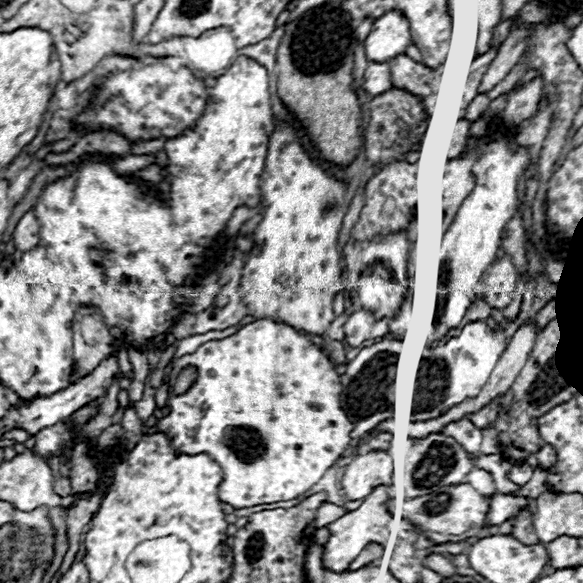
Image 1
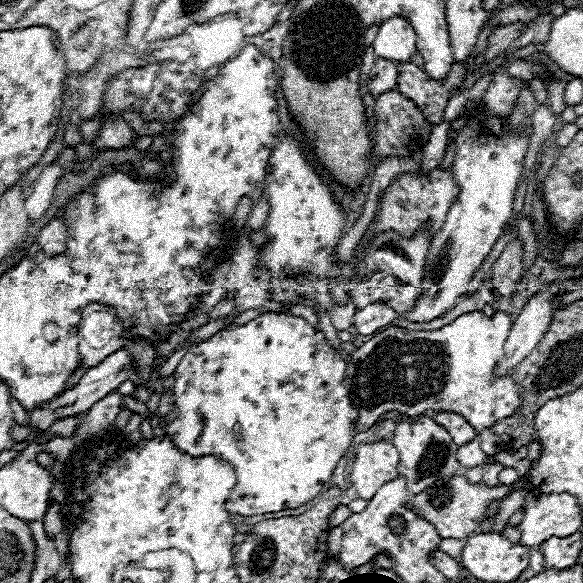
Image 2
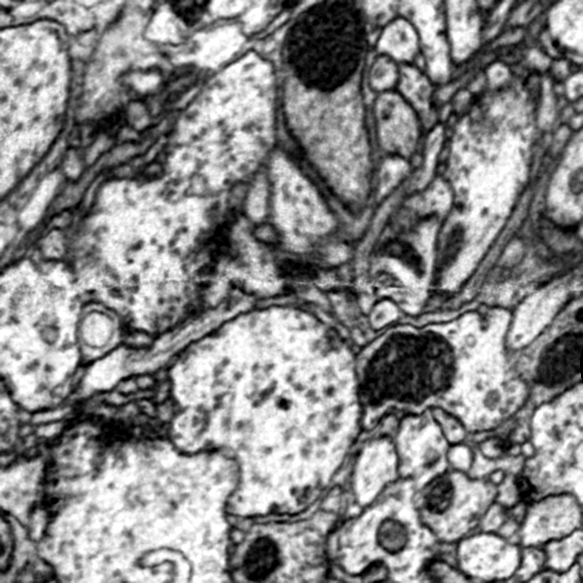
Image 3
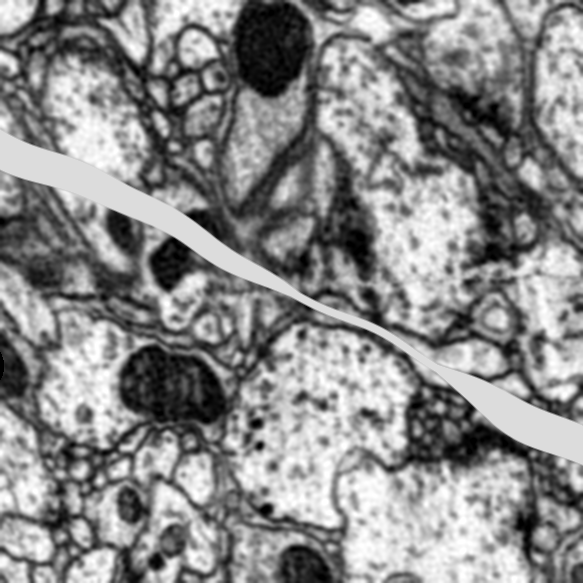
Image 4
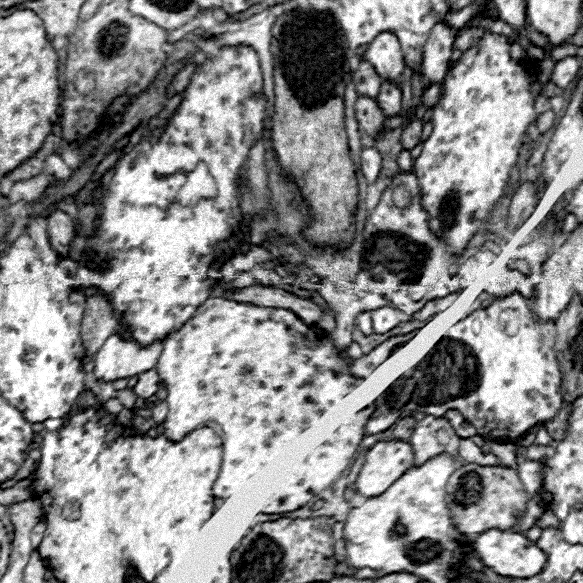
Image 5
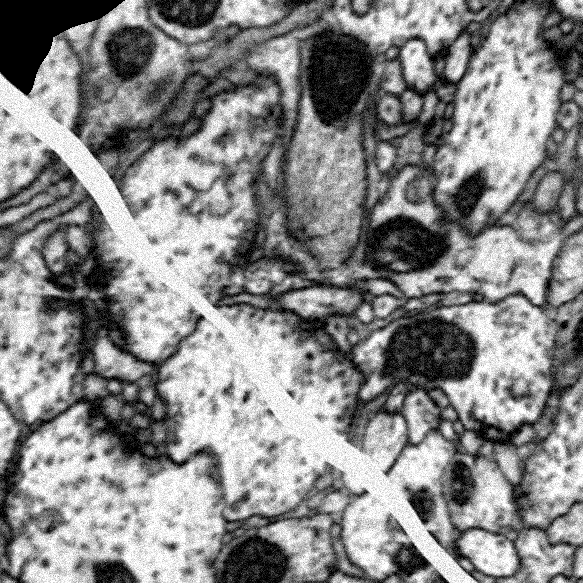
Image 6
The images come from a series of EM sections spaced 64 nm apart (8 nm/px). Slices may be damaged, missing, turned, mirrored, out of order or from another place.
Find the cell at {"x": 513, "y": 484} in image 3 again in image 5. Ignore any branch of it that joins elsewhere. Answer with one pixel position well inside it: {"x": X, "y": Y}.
{"x": 532, "y": 473}

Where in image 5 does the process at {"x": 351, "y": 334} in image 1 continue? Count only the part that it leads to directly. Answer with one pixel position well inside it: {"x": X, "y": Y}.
{"x": 386, "y": 317}

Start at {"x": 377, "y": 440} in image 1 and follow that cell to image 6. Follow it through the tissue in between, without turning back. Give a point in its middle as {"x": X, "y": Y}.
{"x": 396, "y": 399}

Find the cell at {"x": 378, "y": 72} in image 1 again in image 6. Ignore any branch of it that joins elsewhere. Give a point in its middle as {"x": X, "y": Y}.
{"x": 392, "y": 82}

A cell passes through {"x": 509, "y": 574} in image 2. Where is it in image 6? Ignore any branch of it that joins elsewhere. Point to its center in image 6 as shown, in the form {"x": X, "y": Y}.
{"x": 493, "y": 555}

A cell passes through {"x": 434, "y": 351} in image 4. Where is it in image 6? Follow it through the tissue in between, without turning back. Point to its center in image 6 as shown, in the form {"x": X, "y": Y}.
{"x": 114, "y": 364}

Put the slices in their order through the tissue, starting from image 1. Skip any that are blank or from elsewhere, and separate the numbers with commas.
1, 2, 3, 4, 5, 6

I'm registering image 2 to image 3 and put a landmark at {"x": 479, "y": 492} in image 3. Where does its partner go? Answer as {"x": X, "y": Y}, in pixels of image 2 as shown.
{"x": 483, "y": 489}

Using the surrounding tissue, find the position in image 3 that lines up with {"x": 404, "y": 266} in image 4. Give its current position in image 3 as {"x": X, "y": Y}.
{"x": 173, "y": 267}

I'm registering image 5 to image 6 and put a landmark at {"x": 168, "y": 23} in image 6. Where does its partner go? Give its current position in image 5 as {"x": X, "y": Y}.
{"x": 149, "y": 11}

